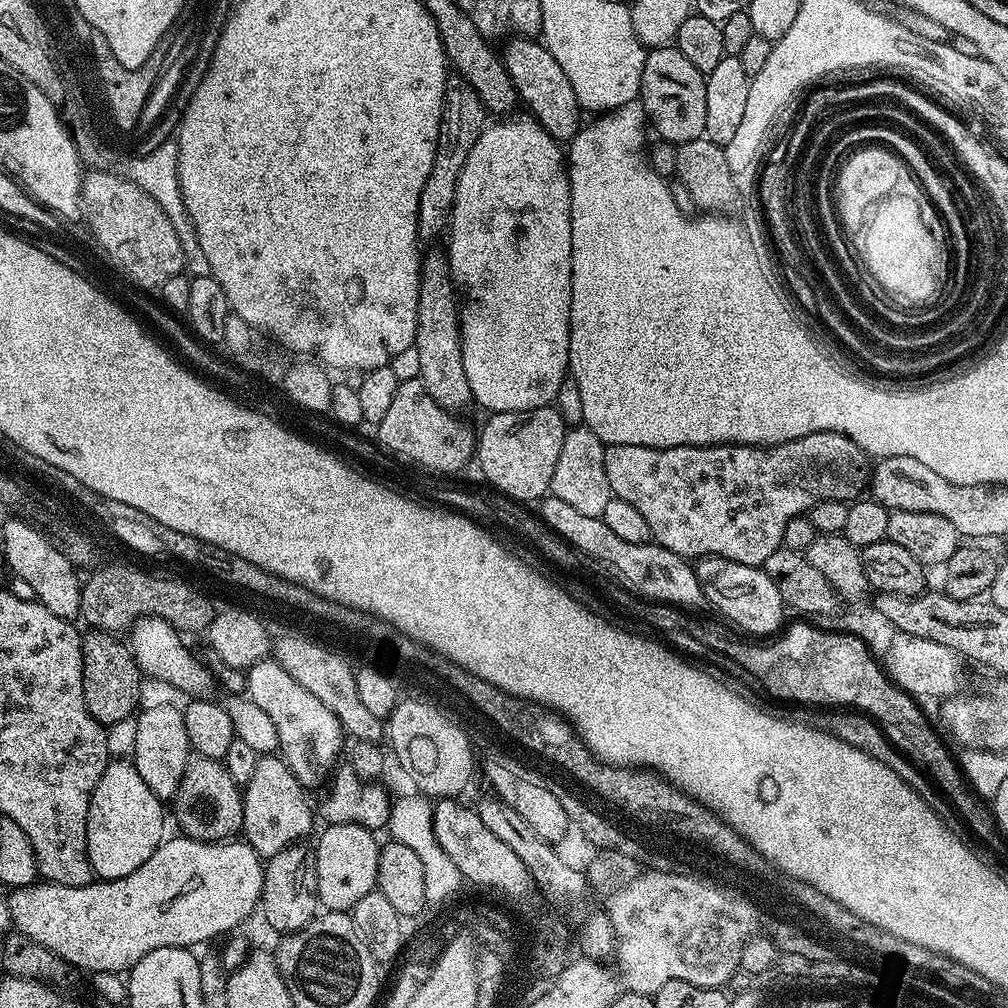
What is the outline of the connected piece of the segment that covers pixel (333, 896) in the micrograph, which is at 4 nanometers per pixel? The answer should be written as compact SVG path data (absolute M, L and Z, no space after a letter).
M329 824L316 840L314 848L314 891L325 909L348 912L366 894L376 888L378 843L371 831L357 824Z

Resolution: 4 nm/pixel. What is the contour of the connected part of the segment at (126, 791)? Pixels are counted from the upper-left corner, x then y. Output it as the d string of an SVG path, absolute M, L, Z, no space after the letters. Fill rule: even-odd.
M128 758L109 759L88 802L86 850L93 877L117 880L134 874L162 843L164 816L166 820L165 805L146 782L142 782L142 774L138 774L135 763Z

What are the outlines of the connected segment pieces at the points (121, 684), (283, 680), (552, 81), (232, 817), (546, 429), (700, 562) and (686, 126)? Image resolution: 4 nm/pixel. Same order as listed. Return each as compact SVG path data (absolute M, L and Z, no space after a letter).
M99 630L85 631L80 637L84 705L102 726L109 726L108 724L133 715L137 707L136 695L140 692L140 680L142 681L142 673L132 659L131 651L123 643L120 645L115 638L117 637L111 631Z
M261 658L249 665L246 675L247 699L252 700L254 706L258 706L262 714L266 714L266 718L270 718L276 731L280 759L305 789L312 790L323 778L325 781L330 769L337 763L336 755L337 758L341 755L342 741L346 733L340 725L339 718L314 698L314 695L304 690L273 658Z
M512 38L505 48L502 48L504 69L512 79L516 94L521 105L525 104L532 119L545 128L545 130L558 142L567 142L580 131L582 127L582 107L575 97L574 89L570 86L570 79L566 76L558 62L554 60L543 43L532 38Z
M193 755L184 767L178 790L170 801L170 816L176 819L179 835L192 840L215 842L227 840L240 828L242 792L219 760Z
M555 407L535 408L525 412L494 412L487 417L484 429L478 432L474 444L474 460L480 463L480 472L496 492L517 502L539 501L551 489L554 462L562 448L566 423Z
M701 556L695 561L694 567L705 601L709 605L712 603L730 623L737 624L744 631L741 633L752 638L768 638L785 627L784 599L763 567L746 566L742 562L734 562L721 556Z
M656 46L647 53L642 70L639 101L651 127L658 130L662 139L679 146L685 140L698 140L704 136L706 126L705 73L697 70L674 46Z

